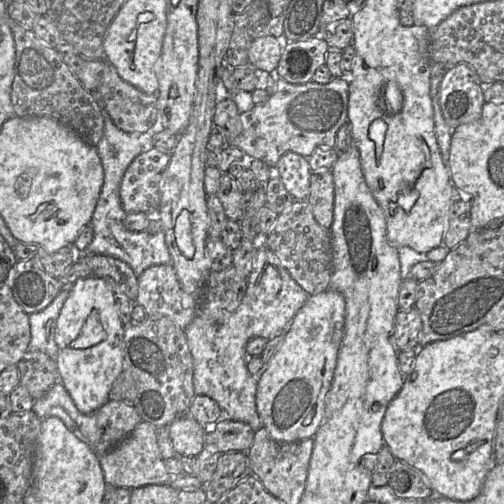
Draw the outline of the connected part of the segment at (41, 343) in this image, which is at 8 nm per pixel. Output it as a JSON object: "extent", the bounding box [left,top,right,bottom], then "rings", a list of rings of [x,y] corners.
{"extent":[28,289,69,360],"rings":[[[62,289],[43,310],[29,314],[30,342],[28,350],[40,351],[56,360],[58,348],[54,332],[61,308],[68,297],[69,289]]]}

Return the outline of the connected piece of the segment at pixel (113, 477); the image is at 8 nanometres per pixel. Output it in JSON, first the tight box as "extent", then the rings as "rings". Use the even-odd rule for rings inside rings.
{"extent":[99,420,204,490],"rings":[[[143,420],[117,446],[101,455],[99,463],[106,484],[116,488],[133,489],[148,484],[168,485],[178,490],[196,490],[204,487],[203,482],[196,475],[184,473],[171,475],[167,472],[165,460],[159,450],[156,428]]]}

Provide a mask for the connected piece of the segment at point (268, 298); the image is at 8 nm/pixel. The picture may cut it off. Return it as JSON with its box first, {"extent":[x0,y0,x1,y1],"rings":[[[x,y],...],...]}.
{"extent":[185,235,310,432],"rings":[[[257,235],[257,243],[259,247],[247,278],[246,292],[235,312],[224,323],[218,323],[212,317],[201,317],[196,303],[196,314],[185,329],[193,359],[195,395],[212,398],[223,410],[224,417],[246,423],[254,432],[263,423],[256,409],[258,381],[247,369],[246,343],[253,337],[269,340],[279,334],[310,296],[266,247],[265,236]]]}

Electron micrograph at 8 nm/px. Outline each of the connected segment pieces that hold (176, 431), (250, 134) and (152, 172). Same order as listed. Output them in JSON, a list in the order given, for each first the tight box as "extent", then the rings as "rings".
[{"extent":[169,413,205,457],"rings":[[[188,413],[169,425],[169,435],[176,455],[197,457],[205,447],[205,429]]]},{"extent":[227,78,349,167],"rings":[[[332,78],[327,84],[310,81],[305,84],[291,84],[284,79],[277,81],[277,91],[264,104],[258,104],[241,112],[242,132],[227,146],[241,149],[247,159],[259,159],[268,167],[276,167],[280,157],[292,151],[309,158],[318,148],[335,148],[336,135],[340,127],[348,122],[349,84],[345,79]]]},{"extent":[120,145,171,220],"rings":[[[148,145],[126,169],[120,199],[124,211],[142,212],[150,220],[159,220],[160,182],[171,160],[171,152]]]}]

